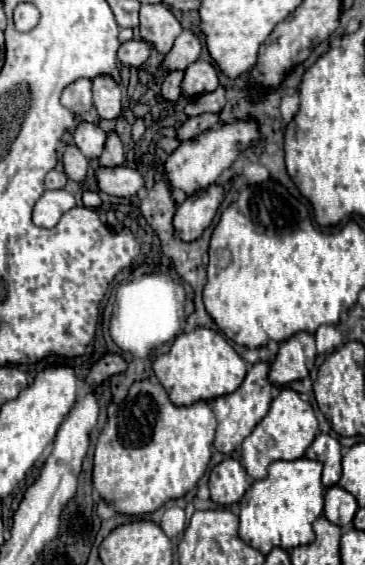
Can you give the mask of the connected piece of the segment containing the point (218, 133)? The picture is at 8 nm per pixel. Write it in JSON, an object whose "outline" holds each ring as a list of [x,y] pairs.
{"outline":[[[249,120],[249,122],[233,122],[233,124],[219,124],[213,126],[211,130],[203,132],[201,136],[181,142],[179,148],[169,154],[169,158],[165,160],[165,178],[169,182],[169,190],[183,190],[187,196],[209,188],[217,176],[227,170],[237,156],[247,150],[255,140],[259,138],[257,132],[257,122]]]}

